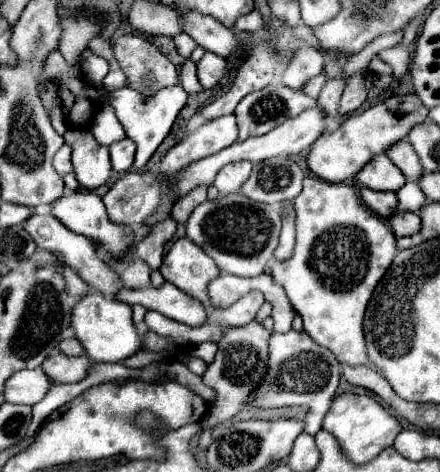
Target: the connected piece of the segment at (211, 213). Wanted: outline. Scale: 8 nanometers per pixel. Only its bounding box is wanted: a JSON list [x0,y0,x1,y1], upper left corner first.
[187,194,281,276]

